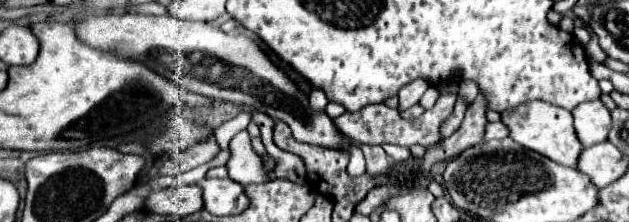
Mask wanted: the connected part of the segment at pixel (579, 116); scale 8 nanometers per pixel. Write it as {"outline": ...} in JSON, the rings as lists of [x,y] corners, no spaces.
{"outline":[[[602,100],[578,104],[572,110],[572,116],[574,116],[576,136],[582,146],[592,146],[606,140],[608,130],[612,126],[612,118]]]}

